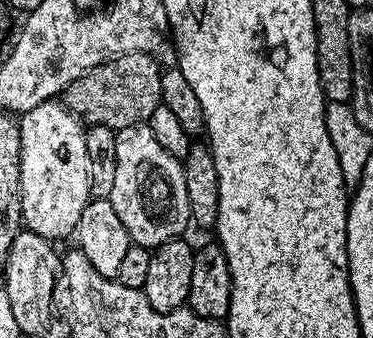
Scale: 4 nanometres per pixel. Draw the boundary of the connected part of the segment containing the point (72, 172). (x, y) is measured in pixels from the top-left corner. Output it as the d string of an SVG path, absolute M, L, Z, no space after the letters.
M58 101L36 105L36 109L21 112L20 145L20 189L25 230L35 231L51 241L59 241L65 235L73 236L78 230L80 213L84 213L92 198L82 120Z

